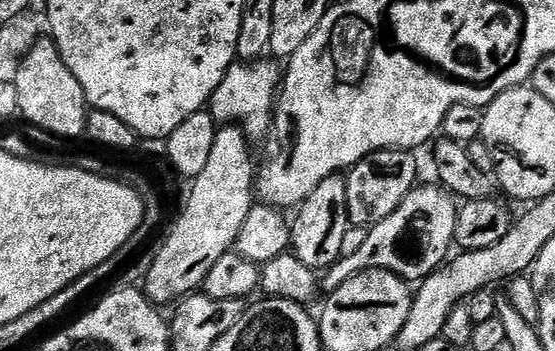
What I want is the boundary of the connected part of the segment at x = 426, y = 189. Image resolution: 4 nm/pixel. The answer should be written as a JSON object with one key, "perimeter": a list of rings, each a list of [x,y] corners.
{"perimeter":[[[438,184],[422,185],[405,195],[401,207],[397,207],[397,211],[389,215],[389,219],[381,219],[381,223],[368,228],[361,251],[348,257],[340,257],[328,267],[321,277],[324,294],[330,295],[337,291],[341,283],[365,269],[384,269],[396,273],[408,283],[418,283],[448,260],[452,252],[450,249],[455,245],[454,227],[458,215],[456,198]]]}

